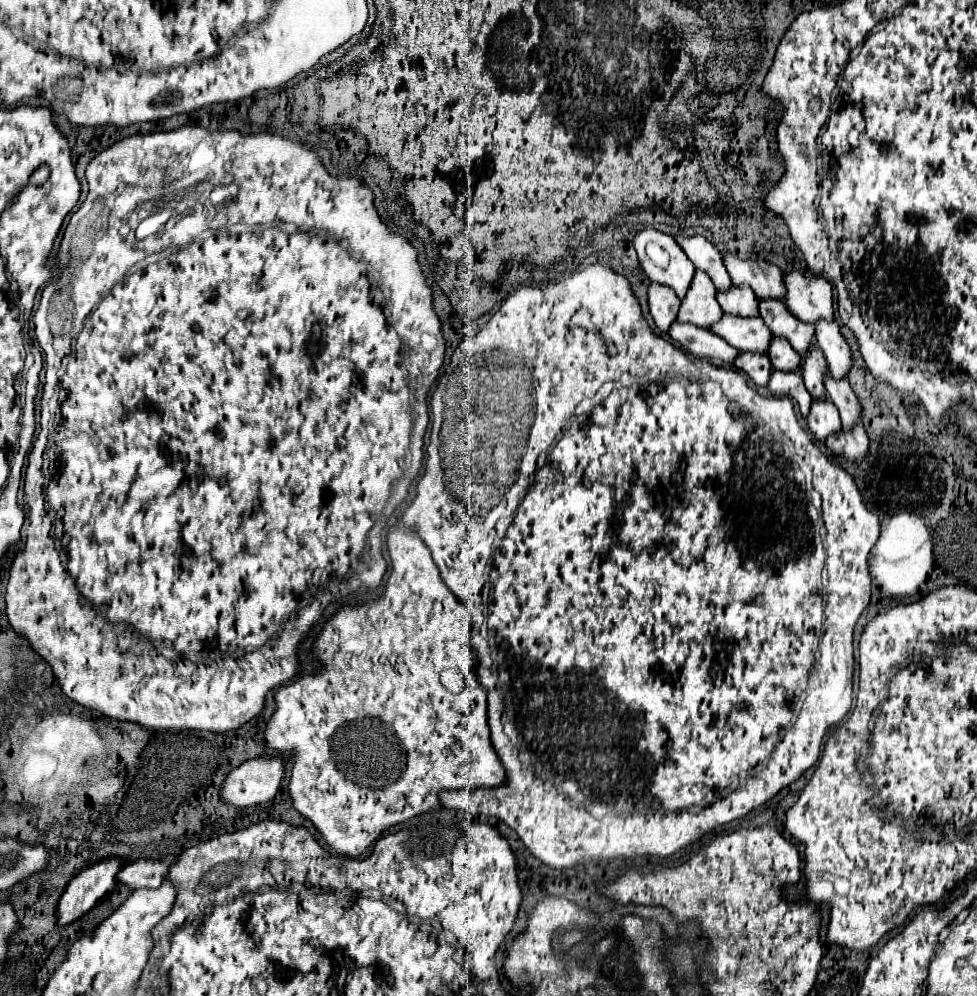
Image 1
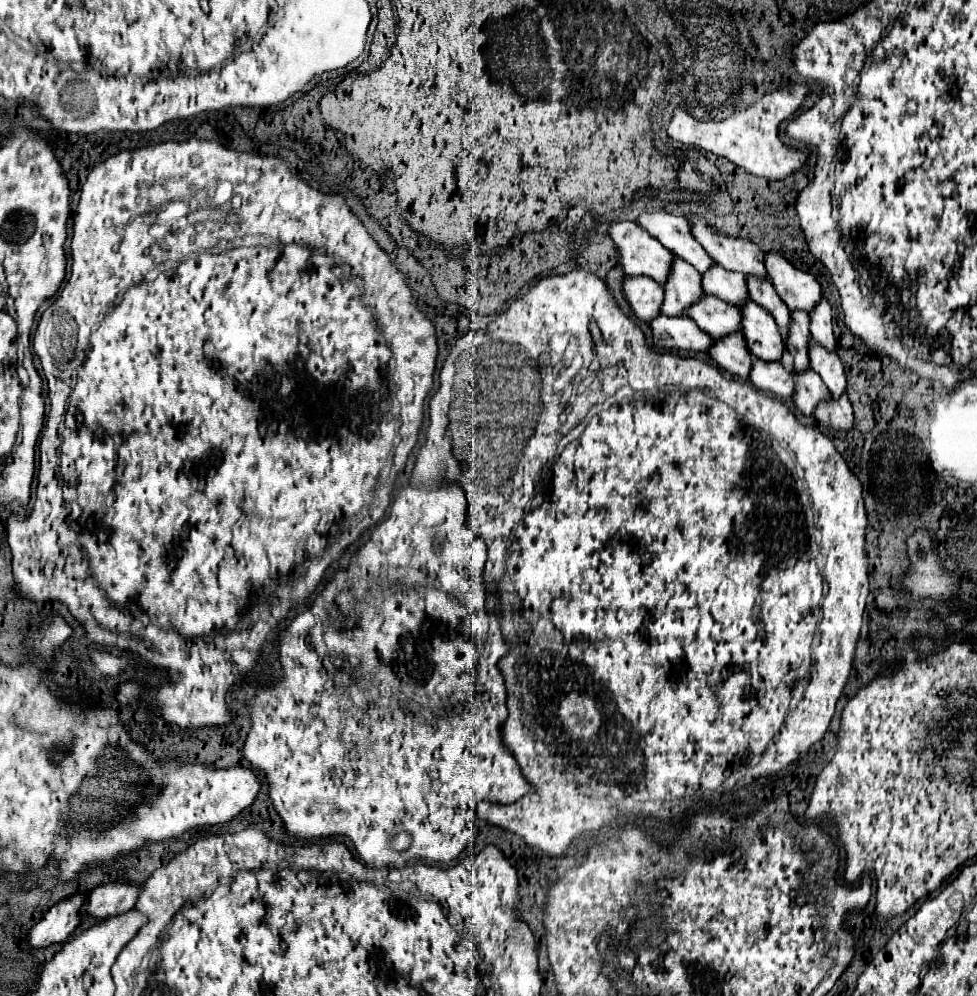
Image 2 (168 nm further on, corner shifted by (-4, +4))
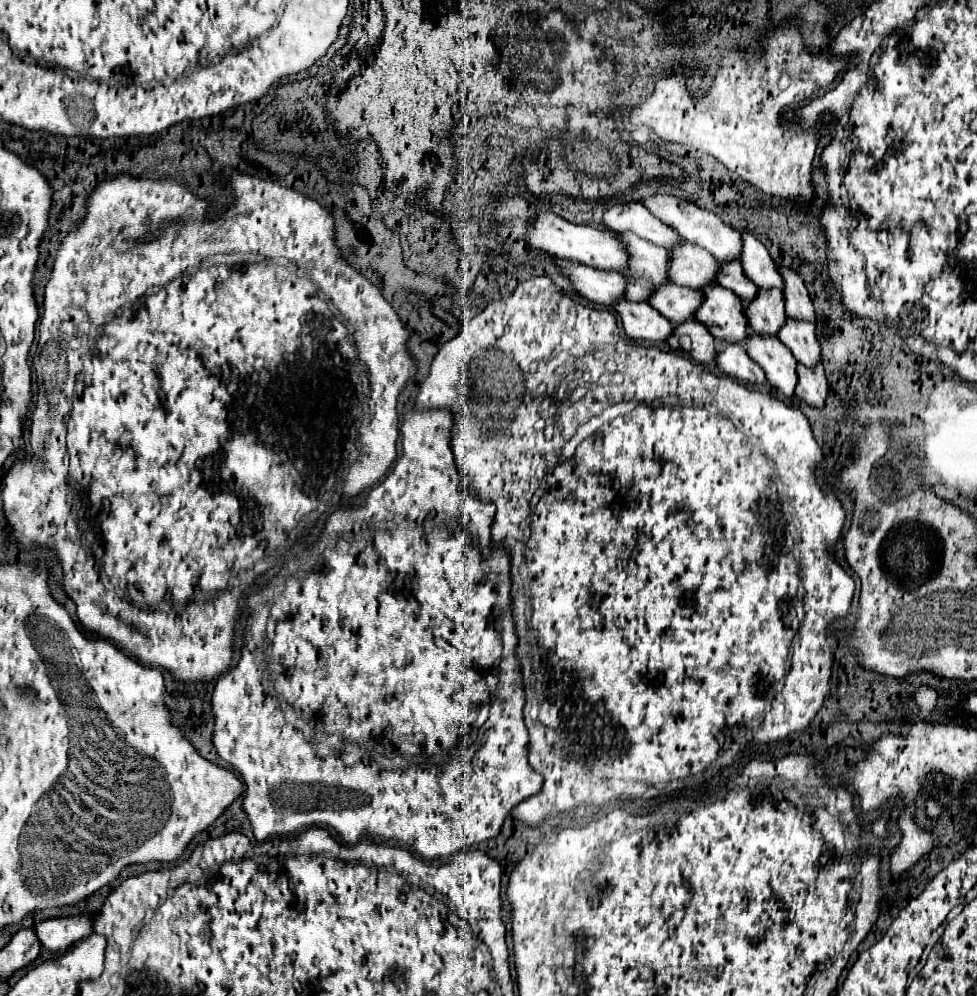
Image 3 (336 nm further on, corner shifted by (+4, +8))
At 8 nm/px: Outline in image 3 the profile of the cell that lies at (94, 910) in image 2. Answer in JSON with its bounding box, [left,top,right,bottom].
[36,913,94,951]

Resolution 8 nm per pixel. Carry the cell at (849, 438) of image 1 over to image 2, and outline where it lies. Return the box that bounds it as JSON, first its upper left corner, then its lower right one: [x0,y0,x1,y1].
[814,395,854,429]

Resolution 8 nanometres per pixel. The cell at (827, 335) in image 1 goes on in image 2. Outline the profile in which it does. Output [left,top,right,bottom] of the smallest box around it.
[810,299,836,351]

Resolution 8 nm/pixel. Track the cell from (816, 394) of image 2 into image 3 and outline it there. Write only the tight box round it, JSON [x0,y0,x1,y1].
[746,333,798,397]

